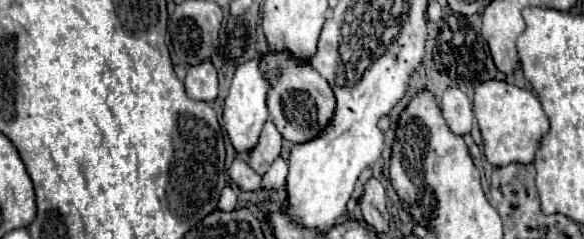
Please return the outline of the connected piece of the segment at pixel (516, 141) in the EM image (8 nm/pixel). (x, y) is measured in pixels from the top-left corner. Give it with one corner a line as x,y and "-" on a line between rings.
488,80
476,86
474,116
482,132
484,156
492,166
506,166
514,162
532,164
536,150
540,148
542,138
548,134
550,128
540,100
532,92
502,80

